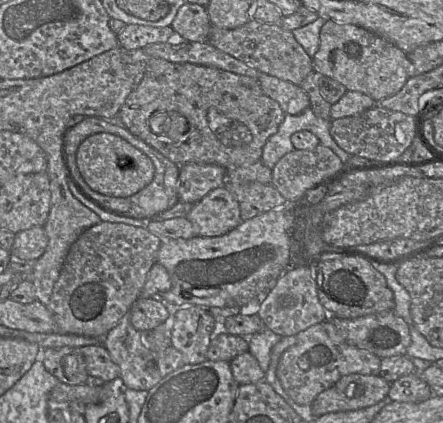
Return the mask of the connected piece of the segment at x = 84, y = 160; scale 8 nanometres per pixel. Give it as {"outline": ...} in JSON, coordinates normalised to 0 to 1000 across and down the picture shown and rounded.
{"outline":[[[248,314],[199,322],[176,348],[172,383],[194,433],[217,454],[257,466],[296,466],[334,440],[350,414],[343,378],[278,326]]]}

